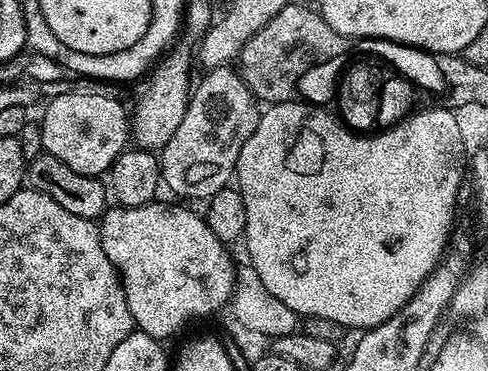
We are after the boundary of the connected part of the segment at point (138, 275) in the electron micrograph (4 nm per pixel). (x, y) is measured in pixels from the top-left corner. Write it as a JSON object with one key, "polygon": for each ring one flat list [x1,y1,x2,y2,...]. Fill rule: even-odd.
{"polygon":[[161,202,135,208,110,206,100,221,100,231,104,254,108,254,108,262,112,262,122,279,128,310,137,331,148,333,156,341,166,342,169,336,176,335,190,319,198,320,201,316,210,316,213,312,220,311,225,304,227,307,231,303,236,264,230,261,230,256,226,253,229,251,216,238,216,234,212,234,199,213,197,216,186,208]]}

